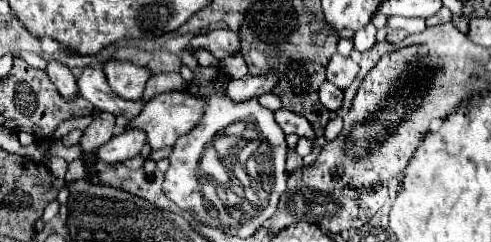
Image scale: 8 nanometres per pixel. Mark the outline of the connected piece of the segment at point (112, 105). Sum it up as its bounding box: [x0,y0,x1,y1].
[77,66,143,120]

